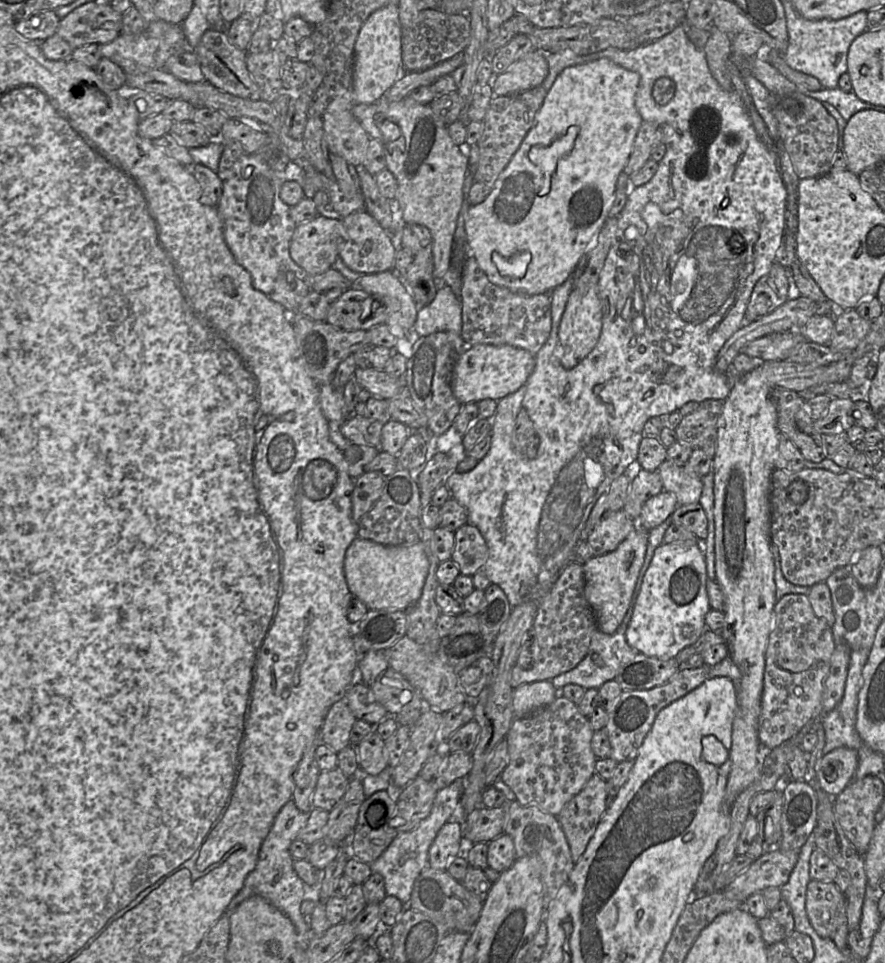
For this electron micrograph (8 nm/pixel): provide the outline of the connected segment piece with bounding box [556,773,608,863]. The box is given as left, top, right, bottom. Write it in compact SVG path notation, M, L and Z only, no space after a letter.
M596 773L556 816L565 834L573 862L577 862L606 811L606 781Z

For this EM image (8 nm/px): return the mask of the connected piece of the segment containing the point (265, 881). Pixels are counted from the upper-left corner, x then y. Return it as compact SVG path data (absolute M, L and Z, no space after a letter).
M292 799L282 807L261 845L255 867L245 879L241 889L230 901L225 914L230 914L245 899L252 896L261 896L292 921L298 935L301 937L301 943L309 939L309 918L305 918L300 910L304 900L304 883L294 870L294 859L290 854L290 845L297 839L308 818L309 813L301 812Z

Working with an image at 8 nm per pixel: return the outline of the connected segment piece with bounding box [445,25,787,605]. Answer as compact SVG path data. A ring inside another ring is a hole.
M682 25L677 26L673 31L671 31L669 34L663 36L660 39L657 39L653 42L643 44L643 45L639 46L638 48L631 49L631 50L623 50L623 49L618 49L618 48L607 48L607 49L601 50L599 52L586 54L586 55L577 55L571 50L563 50L563 51L555 52L555 53L546 53L546 59L548 62L548 75L545 78L545 80L543 81L542 85L548 91L552 87L552 85L554 84L558 75L566 67L595 61L600 58L608 58L611 61L613 61L614 63L616 63L616 64L618 64L628 70L637 72L640 75L640 83L639 83L638 91L636 93L636 102L635 102L636 108L637 108L640 116L642 117L643 121L654 122L654 123L657 123L660 125L660 127L663 130L663 142L666 145L666 153L665 153L663 159L659 162L659 167L658 167L656 173L654 174L654 176L646 184L641 185L641 186L637 186L636 188L632 188L631 193L628 195L627 202L626 202L623 210L621 211L621 213L618 216L617 228L616 228L615 234L613 236L611 246L610 246L608 255L605 259L605 263L604 263L603 269L600 273L599 281L598 281L598 294L599 294L600 301L602 303L602 315L603 315L602 331L601 331L600 338L599 338L598 343L596 344L595 348L590 352L590 354L588 356L586 356L574 368L567 370L561 365L560 359L559 359L558 329L559 329L559 324L560 324L563 312L565 310L565 307L566 307L566 304L567 304L567 301L569 298L569 294L573 289L573 278L571 275L564 283L562 283L561 285L559 285L558 287L554 288L551 291L551 321L552 321L551 322L551 331L550 331L548 339L546 340L546 342L543 344L543 346L541 347L541 349L539 350L539 352L536 355L534 370L531 373L531 375L529 376L526 384L521 386L514 393L509 394L498 401L493 400L493 399L484 399L484 400L481 400L478 403L476 403L478 406L478 409L479 409L479 418L480 419L491 419L491 421L492 421L491 445L490 445L489 451L477 463L477 465L472 470L470 470L468 472L464 472L464 473L459 473L457 471L454 471L454 472L450 473L450 475L445 480L445 485L449 489L451 497L453 497L461 506L463 506L466 509L467 515L468 515L468 523L471 523L472 525L474 525L475 527L477 527L479 529L480 533L482 534L482 536L487 544L489 556L488 556L488 559L482 569L484 570L487 578L489 579L489 581L492 584L496 584L501 587L501 589L506 594L506 596L509 600L509 603L512 605L519 604L525 600L534 601L537 604L540 604L543 601L543 599L546 597L546 595L551 591L551 589L554 586L555 582L557 581L561 571L570 562L574 562L574 561L572 561L572 555L573 555L574 549L575 549L577 543L580 542L581 532L584 529L586 521L589 518L590 512L591 512L592 508L594 507L594 505L596 504L597 500L609 488L609 486L611 485L611 483L615 479L617 479L622 474L630 473L631 468L634 467L635 464L637 464L634 462L636 462L639 444L643 438L642 430L643 430L645 423L650 418L659 417L661 415L668 415L672 412L678 411L684 404L691 402L691 401L698 402L698 403L701 403L707 399L716 399L716 400L724 401L728 397L730 390L731 390L733 384L735 383L735 380L738 380L739 378L736 378L737 373L732 373L732 371L729 371L729 369L725 373L718 372L715 369L716 357L717 357L719 351L721 350L721 348L723 347L724 343L738 329L740 329L744 325L745 311L746 311L746 307L749 302L749 299L751 297L751 294L753 292L753 289L754 289L756 283L758 282L758 280L761 277L763 277L764 275L766 275L771 270L772 265L779 259L781 251L782 251L782 242L784 239L785 209L786 209L787 192L786 192L786 188L784 186L783 180L781 178L781 175L778 172L778 169L777 169L777 166L775 163L775 158L770 153L770 151L768 150L766 145L759 139L759 137L754 129L754 126L750 120L750 117L747 115L746 111L744 110L744 108L740 102L740 98L739 98L738 94L734 90L732 90L732 91L724 90L718 84L718 82L716 81L716 79L714 78L714 76L712 75L712 73L710 71L704 50L698 49L692 43L692 41L687 36L685 28ZM522 407L525 408L528 416L530 417L530 419L532 420L532 422L534 424L534 428L535 428L536 433L539 435L539 448L538 448L537 456L534 459L528 459L522 453L516 452L515 449L513 448L513 444L512 444L512 433L514 430L516 418L517 418L517 415Z

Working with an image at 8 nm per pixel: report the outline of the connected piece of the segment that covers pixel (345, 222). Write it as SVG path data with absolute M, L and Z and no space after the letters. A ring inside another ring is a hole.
M366 210L355 211L341 218L342 242L339 257L352 271L361 274L392 270L395 265L397 244Z

